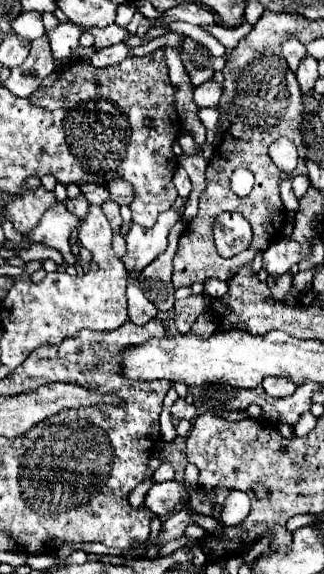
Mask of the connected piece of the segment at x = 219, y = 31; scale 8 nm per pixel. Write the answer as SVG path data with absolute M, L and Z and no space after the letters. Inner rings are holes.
M244 21L240 27L236 29L228 29L222 25L212 25L212 27L202 27L206 33L210 33L212 37L216 37L226 49L234 49L238 45L238 41L242 37L246 37L252 31L252 25L248 21Z

